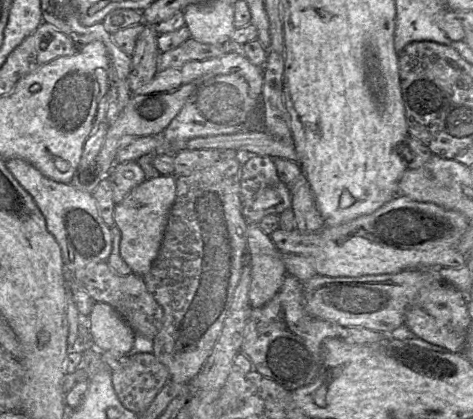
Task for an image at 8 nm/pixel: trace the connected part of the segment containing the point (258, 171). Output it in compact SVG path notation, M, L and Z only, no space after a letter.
M248 156L240 170L241 212L248 225L259 224L269 214L280 215L291 207L292 195L289 188L279 179L274 160L268 156Z

